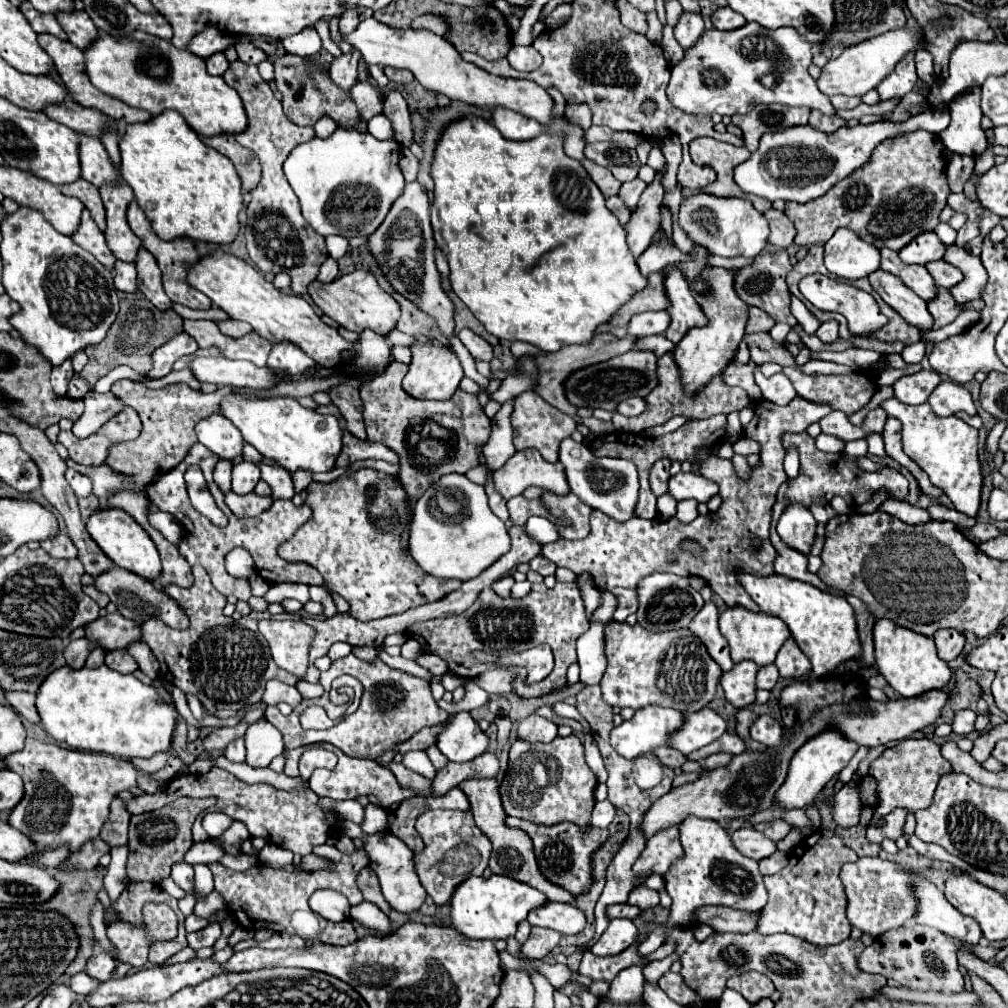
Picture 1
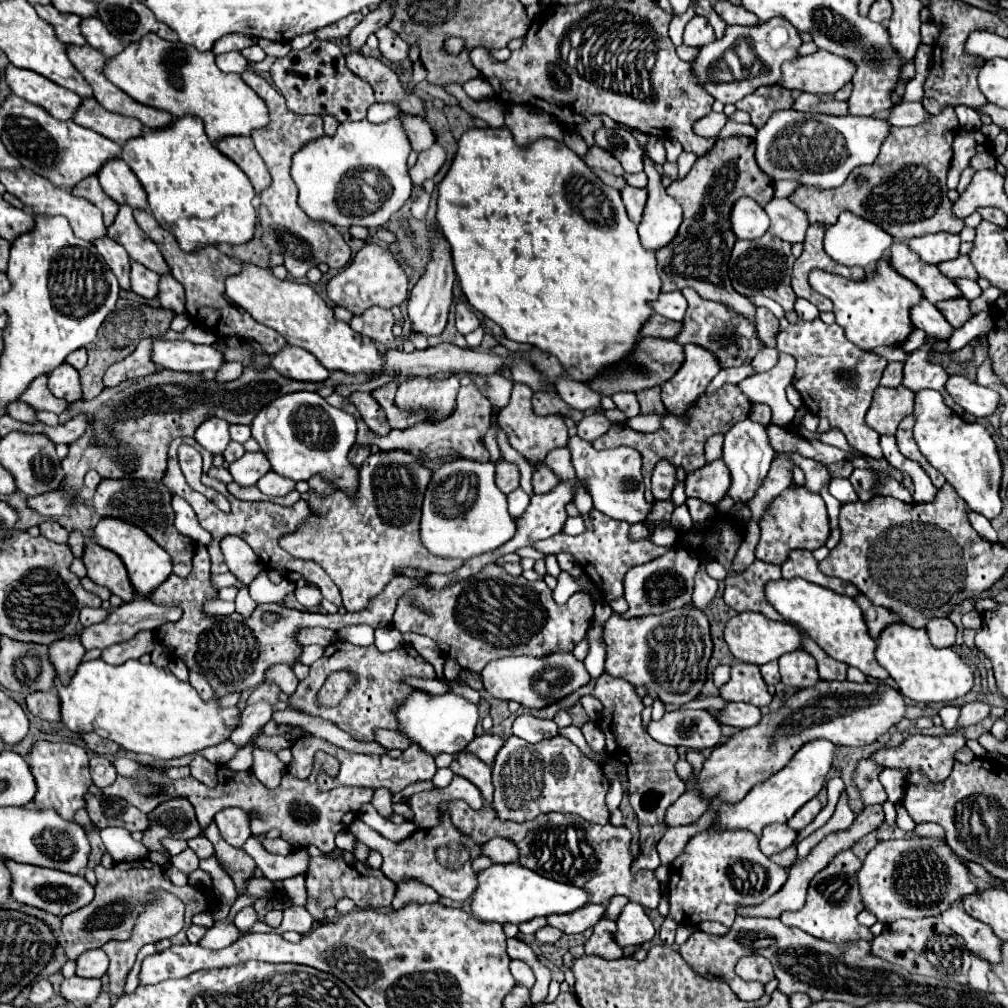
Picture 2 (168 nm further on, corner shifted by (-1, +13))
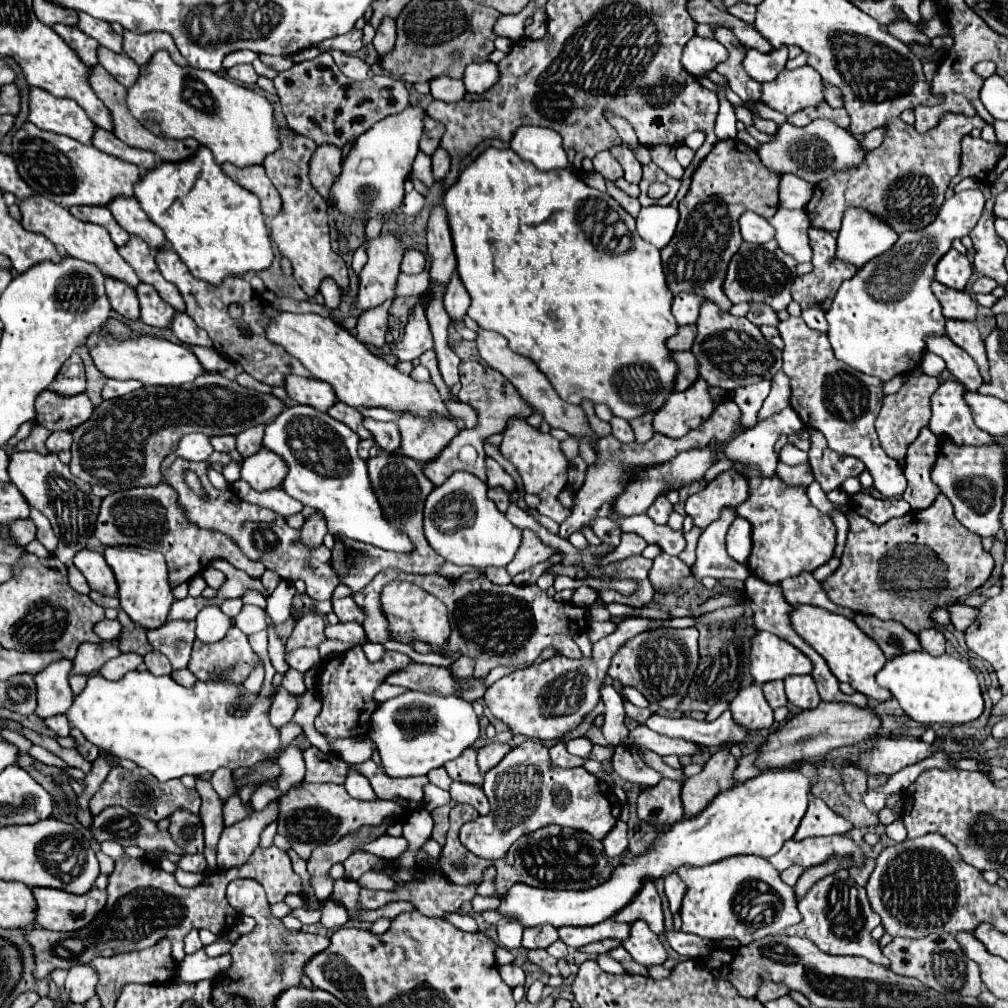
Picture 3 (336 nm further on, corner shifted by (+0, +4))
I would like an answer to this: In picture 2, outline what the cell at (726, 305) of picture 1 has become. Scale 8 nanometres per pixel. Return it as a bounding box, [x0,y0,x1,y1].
[663,344,721,414]

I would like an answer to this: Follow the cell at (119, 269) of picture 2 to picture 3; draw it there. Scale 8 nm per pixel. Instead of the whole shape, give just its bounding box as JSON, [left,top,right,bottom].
[106,279,140,321]

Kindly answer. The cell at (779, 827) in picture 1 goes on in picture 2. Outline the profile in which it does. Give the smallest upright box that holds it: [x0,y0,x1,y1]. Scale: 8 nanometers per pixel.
[787,798,821,830]

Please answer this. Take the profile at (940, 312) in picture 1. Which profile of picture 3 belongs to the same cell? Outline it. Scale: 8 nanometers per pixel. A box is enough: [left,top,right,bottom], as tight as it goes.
[946,321,990,381]

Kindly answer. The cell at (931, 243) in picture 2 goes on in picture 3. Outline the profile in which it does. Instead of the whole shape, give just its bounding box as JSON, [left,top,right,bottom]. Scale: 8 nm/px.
[936,249,974,291]

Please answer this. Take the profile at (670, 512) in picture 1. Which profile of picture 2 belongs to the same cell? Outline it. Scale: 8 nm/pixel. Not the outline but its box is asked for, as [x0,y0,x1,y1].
[647,500,675,524]

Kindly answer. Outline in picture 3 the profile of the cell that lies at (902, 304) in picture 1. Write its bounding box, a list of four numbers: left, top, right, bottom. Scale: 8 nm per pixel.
[928,337,984,391]

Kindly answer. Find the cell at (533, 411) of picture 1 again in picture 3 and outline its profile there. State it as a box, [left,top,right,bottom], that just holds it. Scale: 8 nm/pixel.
[500,421,570,523]

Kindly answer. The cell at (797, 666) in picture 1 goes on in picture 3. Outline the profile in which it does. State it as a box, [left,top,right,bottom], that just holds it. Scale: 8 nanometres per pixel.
[786,677,820,711]

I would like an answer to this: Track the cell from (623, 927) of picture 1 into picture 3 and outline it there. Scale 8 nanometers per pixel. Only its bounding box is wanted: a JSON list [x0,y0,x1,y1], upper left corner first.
[622,921,668,967]

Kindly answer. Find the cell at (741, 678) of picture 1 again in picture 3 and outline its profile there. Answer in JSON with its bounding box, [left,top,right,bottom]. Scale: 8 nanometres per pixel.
[730,683,774,733]

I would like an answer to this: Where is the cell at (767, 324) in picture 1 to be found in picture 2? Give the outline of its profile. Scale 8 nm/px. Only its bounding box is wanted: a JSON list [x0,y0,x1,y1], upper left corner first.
[757,308,779,346]

